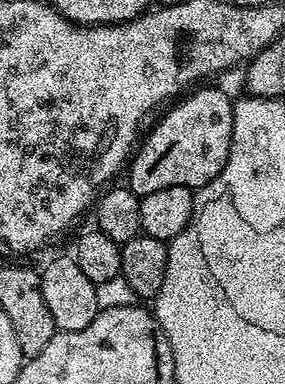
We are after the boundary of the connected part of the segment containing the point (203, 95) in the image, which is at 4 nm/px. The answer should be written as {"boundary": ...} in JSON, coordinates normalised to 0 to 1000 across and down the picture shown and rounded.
{"boundary":[[[765,224],[677,234],[593,279],[600,286],[530,333],[526,352],[516,359],[509,352],[467,393],[449,422],[449,482],[470,505],[495,510],[561,500],[561,490],[593,484],[726,484],[786,438],[814,375],[821,266]]]}

